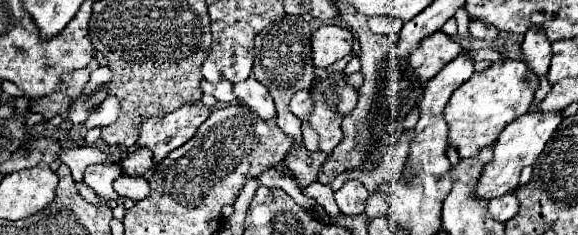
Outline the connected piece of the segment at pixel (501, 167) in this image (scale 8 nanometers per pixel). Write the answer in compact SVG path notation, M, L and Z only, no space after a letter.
M527 112L525 116L513 120L497 138L497 142L493 144L493 160L485 164L479 180L477 180L477 188L475 188L475 196L483 198L483 200L491 200L497 196L503 196L507 192L511 192L517 184L519 184L519 172L523 166L533 166L535 160L539 158L539 154L545 148L545 142L549 140L549 136L555 132L555 128L561 124L561 112Z

